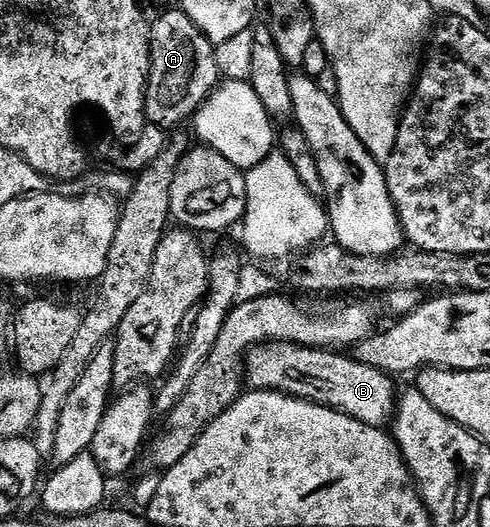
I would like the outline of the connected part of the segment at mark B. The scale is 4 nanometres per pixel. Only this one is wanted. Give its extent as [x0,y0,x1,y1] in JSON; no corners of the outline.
[244,343,399,428]

